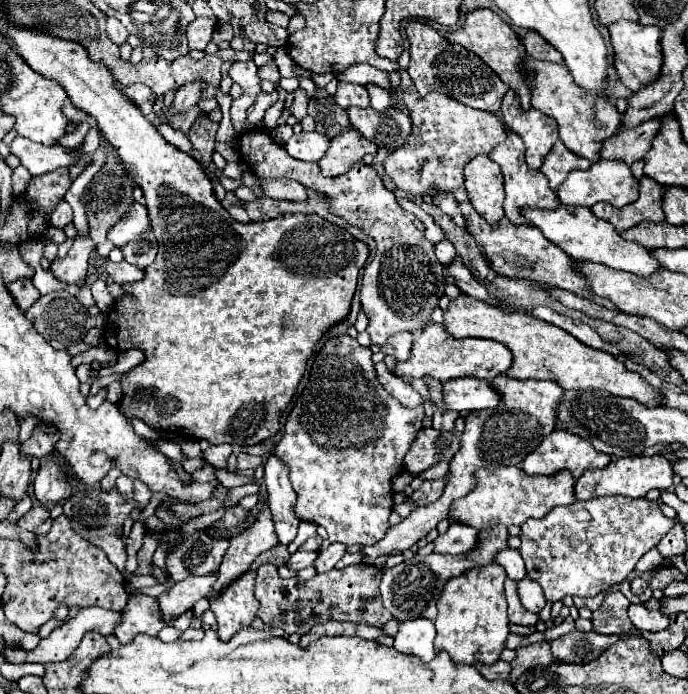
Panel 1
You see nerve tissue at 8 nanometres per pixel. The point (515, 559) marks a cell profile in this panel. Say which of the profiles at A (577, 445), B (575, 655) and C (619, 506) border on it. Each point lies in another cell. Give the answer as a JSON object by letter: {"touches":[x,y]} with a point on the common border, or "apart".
{"A":"apart","B":"apart","C":{"touches":[523,561]}}

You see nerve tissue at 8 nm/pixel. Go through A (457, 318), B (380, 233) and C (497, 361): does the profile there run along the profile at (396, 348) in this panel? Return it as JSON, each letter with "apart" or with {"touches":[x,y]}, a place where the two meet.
{"A":"apart","B":{"touches":[395,334]},"C":{"touches":[411,349]}}

